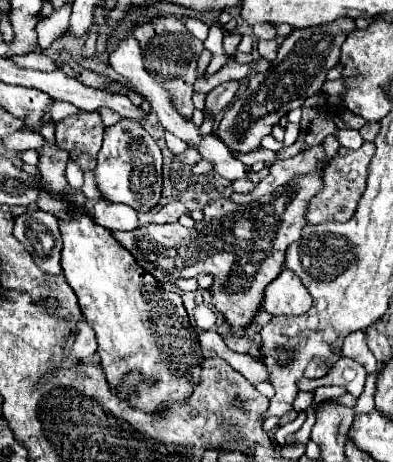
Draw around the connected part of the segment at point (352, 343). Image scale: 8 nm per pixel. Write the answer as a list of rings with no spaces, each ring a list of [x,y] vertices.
[[[355,331],[349,337],[345,337],[345,343],[341,347],[341,353],[345,357],[355,359],[357,363],[361,363],[367,373],[373,373],[377,369],[377,361],[373,357],[373,353],[367,347],[367,339],[365,339],[365,331]]]

